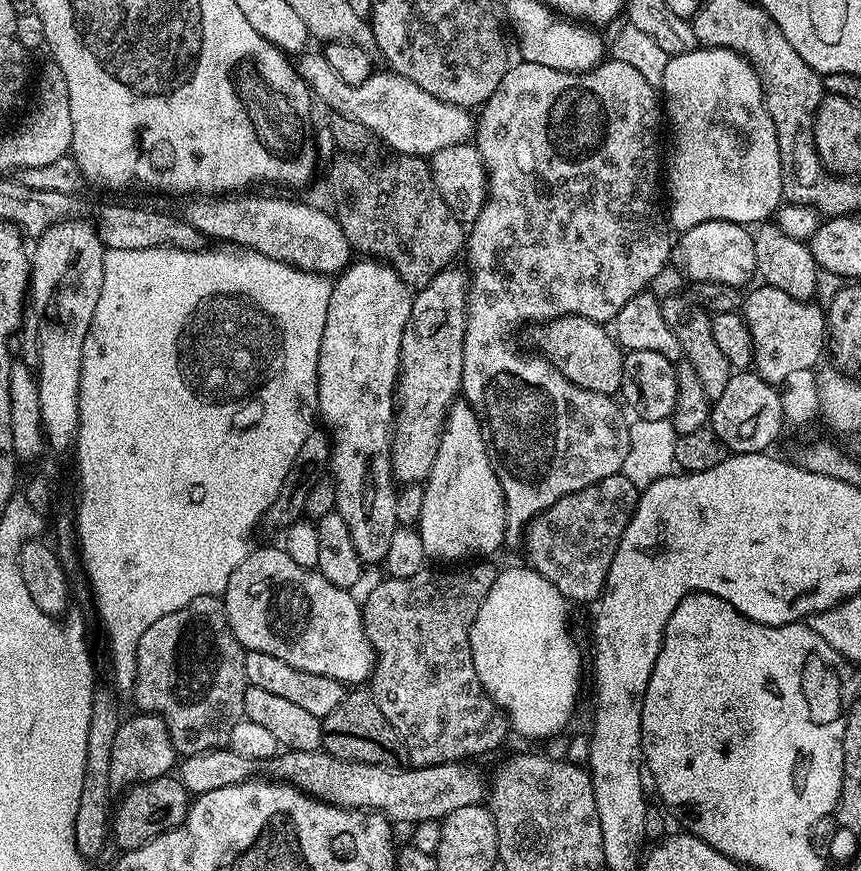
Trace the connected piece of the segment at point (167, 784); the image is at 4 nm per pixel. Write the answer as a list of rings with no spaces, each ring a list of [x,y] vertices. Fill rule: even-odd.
[[[172,774],[133,784],[121,796],[124,797],[120,805],[118,800],[110,819],[110,836],[114,844],[116,840],[121,853],[134,850],[156,836],[161,836],[163,832],[177,828],[186,818],[190,803],[190,793],[184,789],[184,783]]]

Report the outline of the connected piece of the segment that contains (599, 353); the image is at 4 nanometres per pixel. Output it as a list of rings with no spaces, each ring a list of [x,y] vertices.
[[[559,316],[541,323],[539,328],[540,333],[536,336],[536,344],[540,347],[539,355],[543,359],[549,360],[570,382],[574,382],[574,386],[578,386],[582,390],[597,392],[603,396],[612,396],[620,392],[625,349],[617,344],[615,335],[609,329],[608,332],[604,329],[607,327],[603,323],[581,316]]]

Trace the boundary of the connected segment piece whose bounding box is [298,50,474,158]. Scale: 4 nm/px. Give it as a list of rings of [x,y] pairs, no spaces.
[[[305,51],[298,60],[298,71],[308,84],[308,91],[329,108],[329,113],[362,122],[365,130],[371,135],[373,132],[382,143],[389,144],[393,153],[431,158],[446,146],[466,144],[473,139],[474,116],[469,109],[442,102],[434,98],[434,94],[426,94],[422,86],[410,82],[410,78],[391,70],[373,71],[372,76],[361,84],[345,82],[334,66],[326,62],[323,51],[312,51]]]

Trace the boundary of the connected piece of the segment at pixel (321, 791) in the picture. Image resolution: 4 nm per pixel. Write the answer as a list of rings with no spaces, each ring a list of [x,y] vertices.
[[[284,750],[267,761],[266,768],[272,771],[269,773],[273,777],[302,792],[307,792],[317,800],[336,804],[339,808],[381,812],[397,825],[400,823],[415,826],[423,820],[442,822],[461,806],[485,803],[486,780],[484,784],[483,774],[472,764],[475,763],[455,760],[425,768],[388,767],[364,764],[362,761],[346,761],[323,750],[319,752]]]

